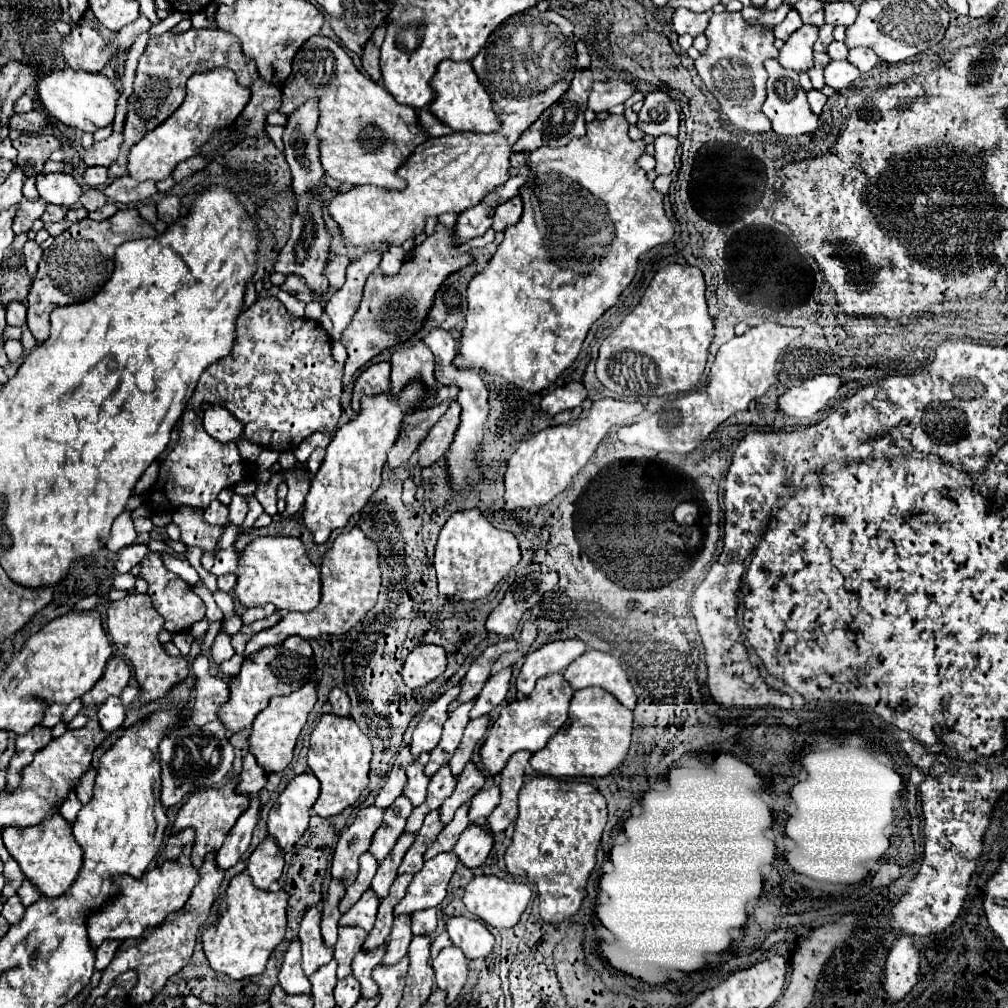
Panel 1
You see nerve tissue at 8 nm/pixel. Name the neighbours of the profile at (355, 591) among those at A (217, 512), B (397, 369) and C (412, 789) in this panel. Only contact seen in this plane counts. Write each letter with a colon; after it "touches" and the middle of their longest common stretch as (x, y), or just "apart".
A: apart
B: apart
C: apart

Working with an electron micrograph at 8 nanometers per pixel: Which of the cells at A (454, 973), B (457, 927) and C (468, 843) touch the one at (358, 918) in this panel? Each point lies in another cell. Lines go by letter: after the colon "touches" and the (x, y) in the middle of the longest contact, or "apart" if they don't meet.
A: apart
B: apart
C: apart

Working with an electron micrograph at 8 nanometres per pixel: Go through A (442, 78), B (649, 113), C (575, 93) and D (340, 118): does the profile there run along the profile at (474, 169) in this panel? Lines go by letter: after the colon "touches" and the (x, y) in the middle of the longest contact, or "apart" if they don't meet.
A: touches (491, 104)
B: apart
C: touches (543, 111)
D: touches (395, 172)

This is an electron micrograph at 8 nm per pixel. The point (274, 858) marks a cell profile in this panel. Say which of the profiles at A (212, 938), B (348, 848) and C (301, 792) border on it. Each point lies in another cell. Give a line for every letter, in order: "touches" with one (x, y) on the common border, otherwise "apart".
A: touches (253, 883)
B: apart
C: touches (276, 842)

